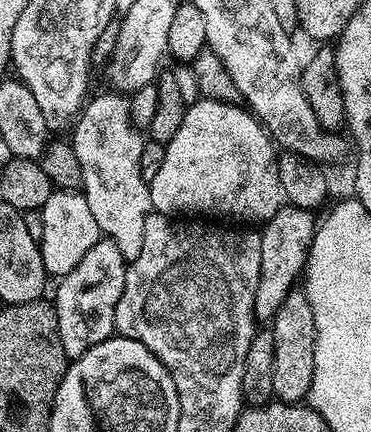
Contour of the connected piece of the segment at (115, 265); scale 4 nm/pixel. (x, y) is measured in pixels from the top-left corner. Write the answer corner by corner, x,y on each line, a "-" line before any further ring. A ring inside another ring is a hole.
101,237
88,249
80,263
71,272
61,276
58,292
52,298
52,306
58,318
60,345
64,345
67,357
83,355
88,349
111,338
114,330
116,301
124,289
124,277
128,261
116,249
112,240

